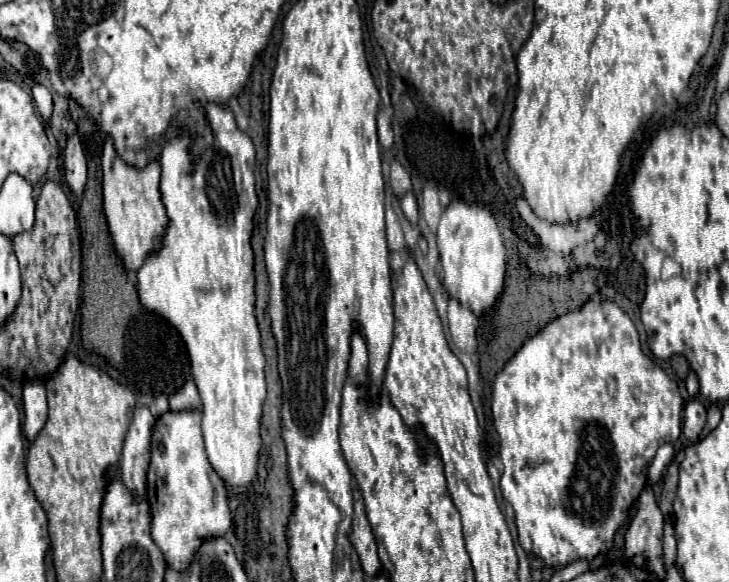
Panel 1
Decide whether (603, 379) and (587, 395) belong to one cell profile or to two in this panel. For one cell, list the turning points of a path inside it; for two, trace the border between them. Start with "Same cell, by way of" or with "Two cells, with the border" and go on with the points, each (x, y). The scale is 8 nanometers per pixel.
Same cell, by way of (593, 387)

